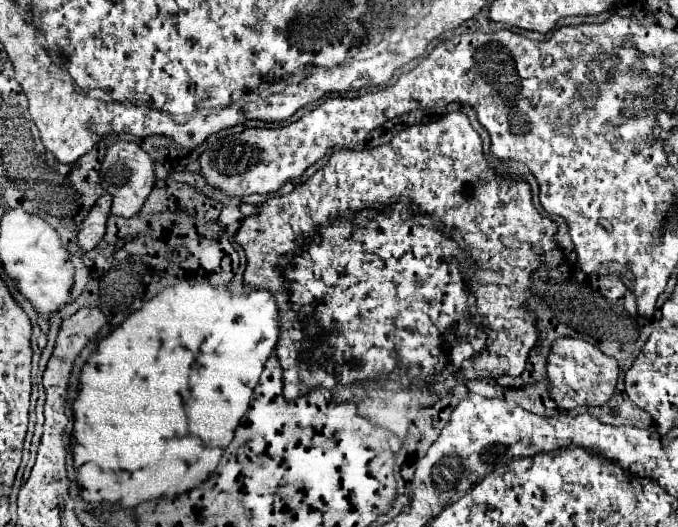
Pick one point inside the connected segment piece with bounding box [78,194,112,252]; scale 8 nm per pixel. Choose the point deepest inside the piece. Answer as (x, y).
(93, 228)

